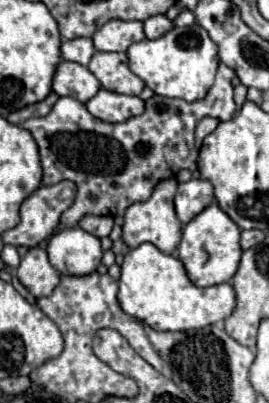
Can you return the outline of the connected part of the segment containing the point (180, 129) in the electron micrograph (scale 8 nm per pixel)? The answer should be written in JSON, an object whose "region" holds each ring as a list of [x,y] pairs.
{"region":[[[220,63],[216,83],[206,99],[186,103],[182,99],[154,95],[146,101],[146,111],[142,115],[122,123],[96,119],[88,113],[86,105],[74,97],[60,97],[48,115],[26,119],[22,127],[32,133],[40,149],[44,169],[42,185],[54,185],[66,179],[78,187],[76,201],[62,213],[60,225],[76,227],[84,215],[122,215],[132,203],[146,201],[160,181],[176,177],[182,169],[196,171],[196,123],[202,117],[216,117],[220,121],[230,121],[234,117],[236,103],[230,83],[232,77],[234,71]]]}

